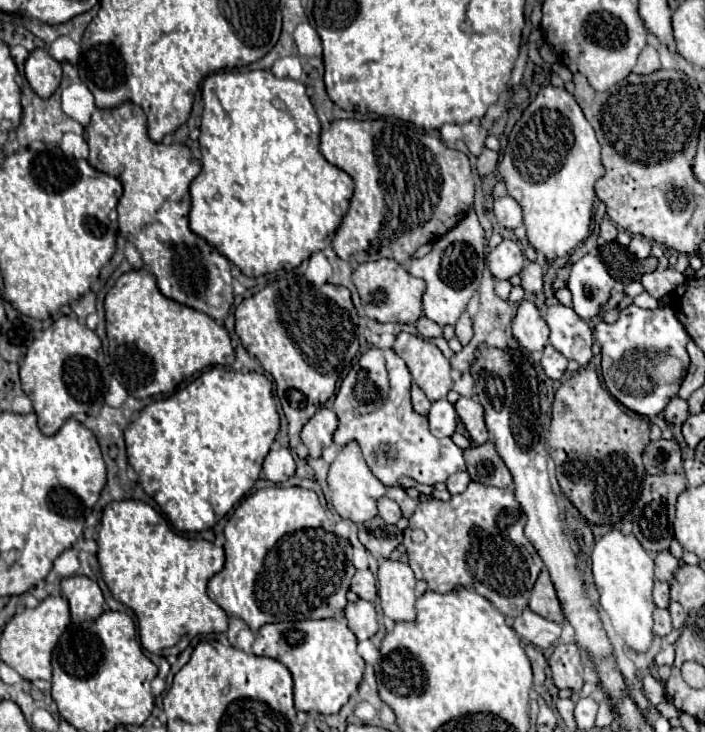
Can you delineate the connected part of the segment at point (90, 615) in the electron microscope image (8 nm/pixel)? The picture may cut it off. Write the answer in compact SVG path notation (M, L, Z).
M73 575L67 579L61 579L61 591L63 597L69 601L71 617L75 623L93 621L103 613L103 593L99 585L83 575Z

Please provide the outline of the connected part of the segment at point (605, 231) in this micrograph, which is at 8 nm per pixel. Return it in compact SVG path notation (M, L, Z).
M603 219L601 239L605 239L605 241L615 241L617 239L617 227L615 227L615 223L611 219Z

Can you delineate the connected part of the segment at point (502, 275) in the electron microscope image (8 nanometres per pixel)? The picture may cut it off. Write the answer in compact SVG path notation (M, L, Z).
M511 239L501 241L495 249L491 249L487 257L489 269L497 279L509 279L511 275L519 273L523 269L523 261L525 259L517 241L511 241Z

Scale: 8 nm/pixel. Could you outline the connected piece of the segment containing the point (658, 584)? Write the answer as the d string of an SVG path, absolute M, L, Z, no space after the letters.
M655 581L653 601L657 607L669 607L671 599L669 599L669 583L667 581Z

